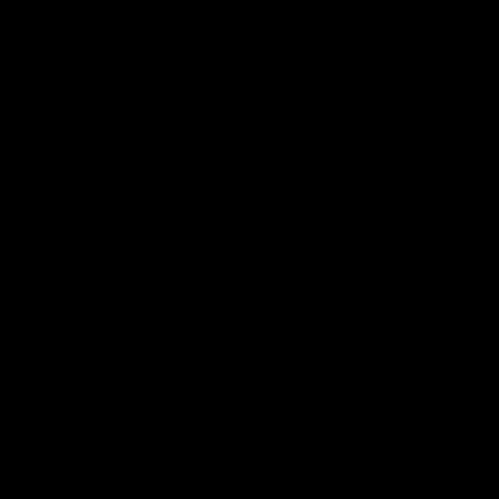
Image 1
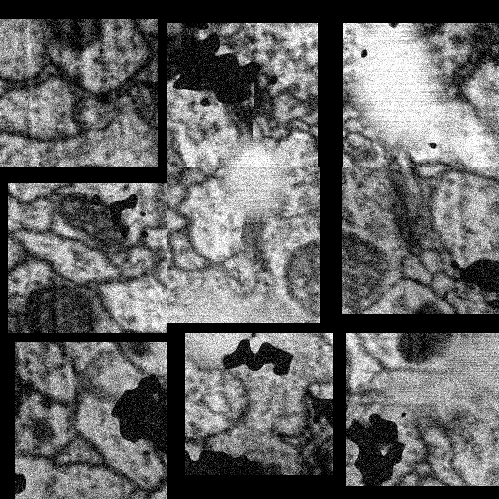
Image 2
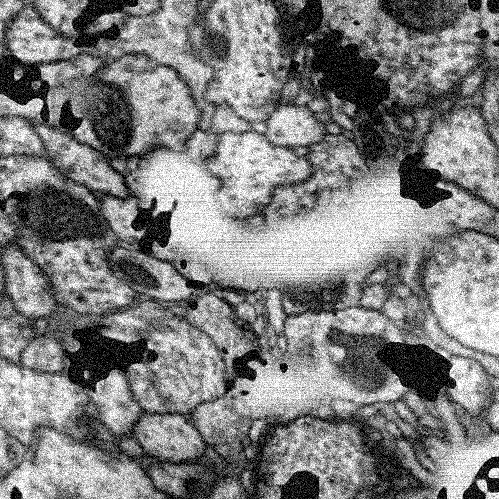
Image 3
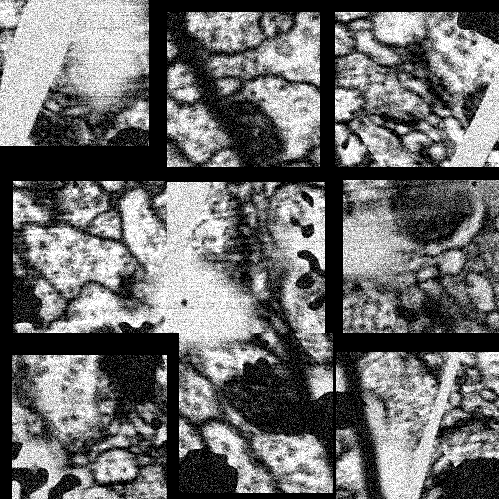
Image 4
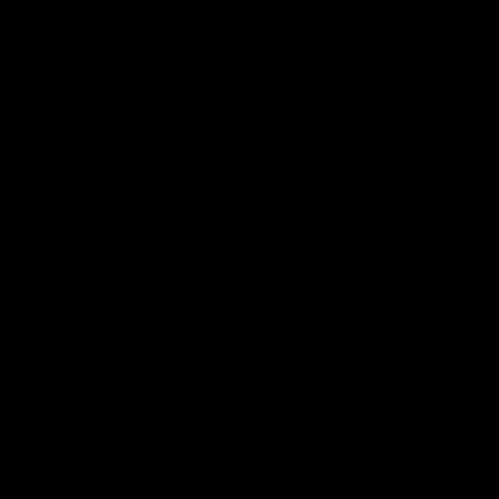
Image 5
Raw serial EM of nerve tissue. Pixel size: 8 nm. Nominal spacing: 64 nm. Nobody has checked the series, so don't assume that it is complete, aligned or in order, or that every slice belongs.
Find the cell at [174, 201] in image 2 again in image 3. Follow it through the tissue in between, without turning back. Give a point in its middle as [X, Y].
[200, 146]

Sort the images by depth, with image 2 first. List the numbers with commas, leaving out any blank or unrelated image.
2, 4, 3

